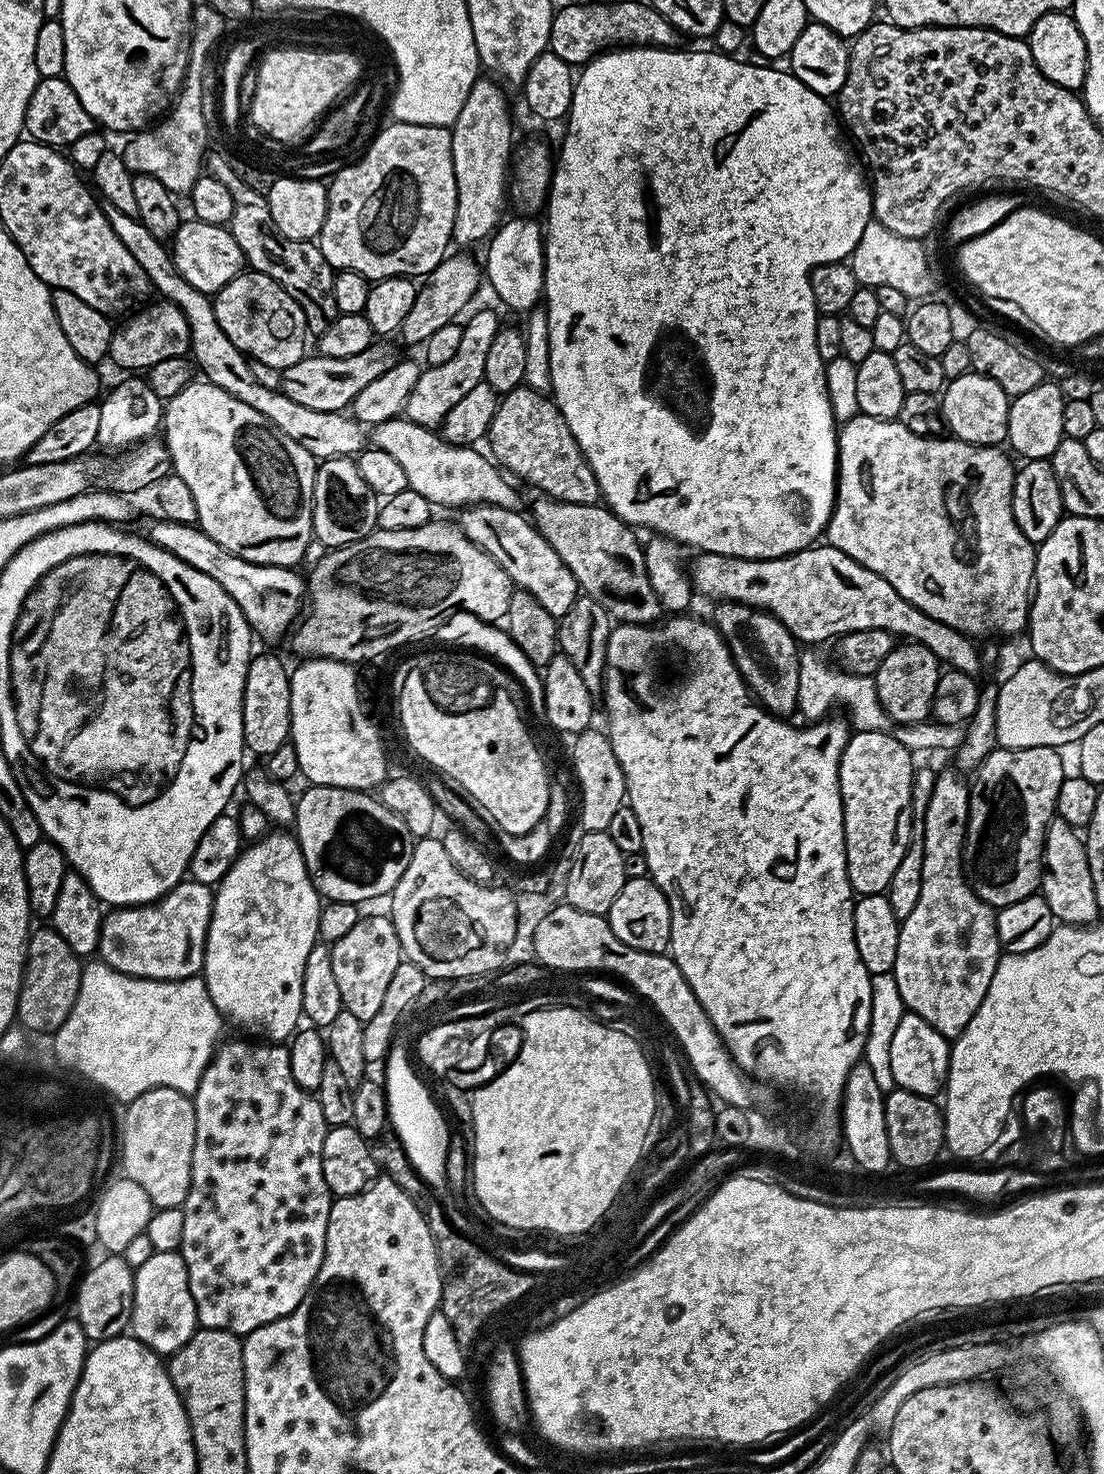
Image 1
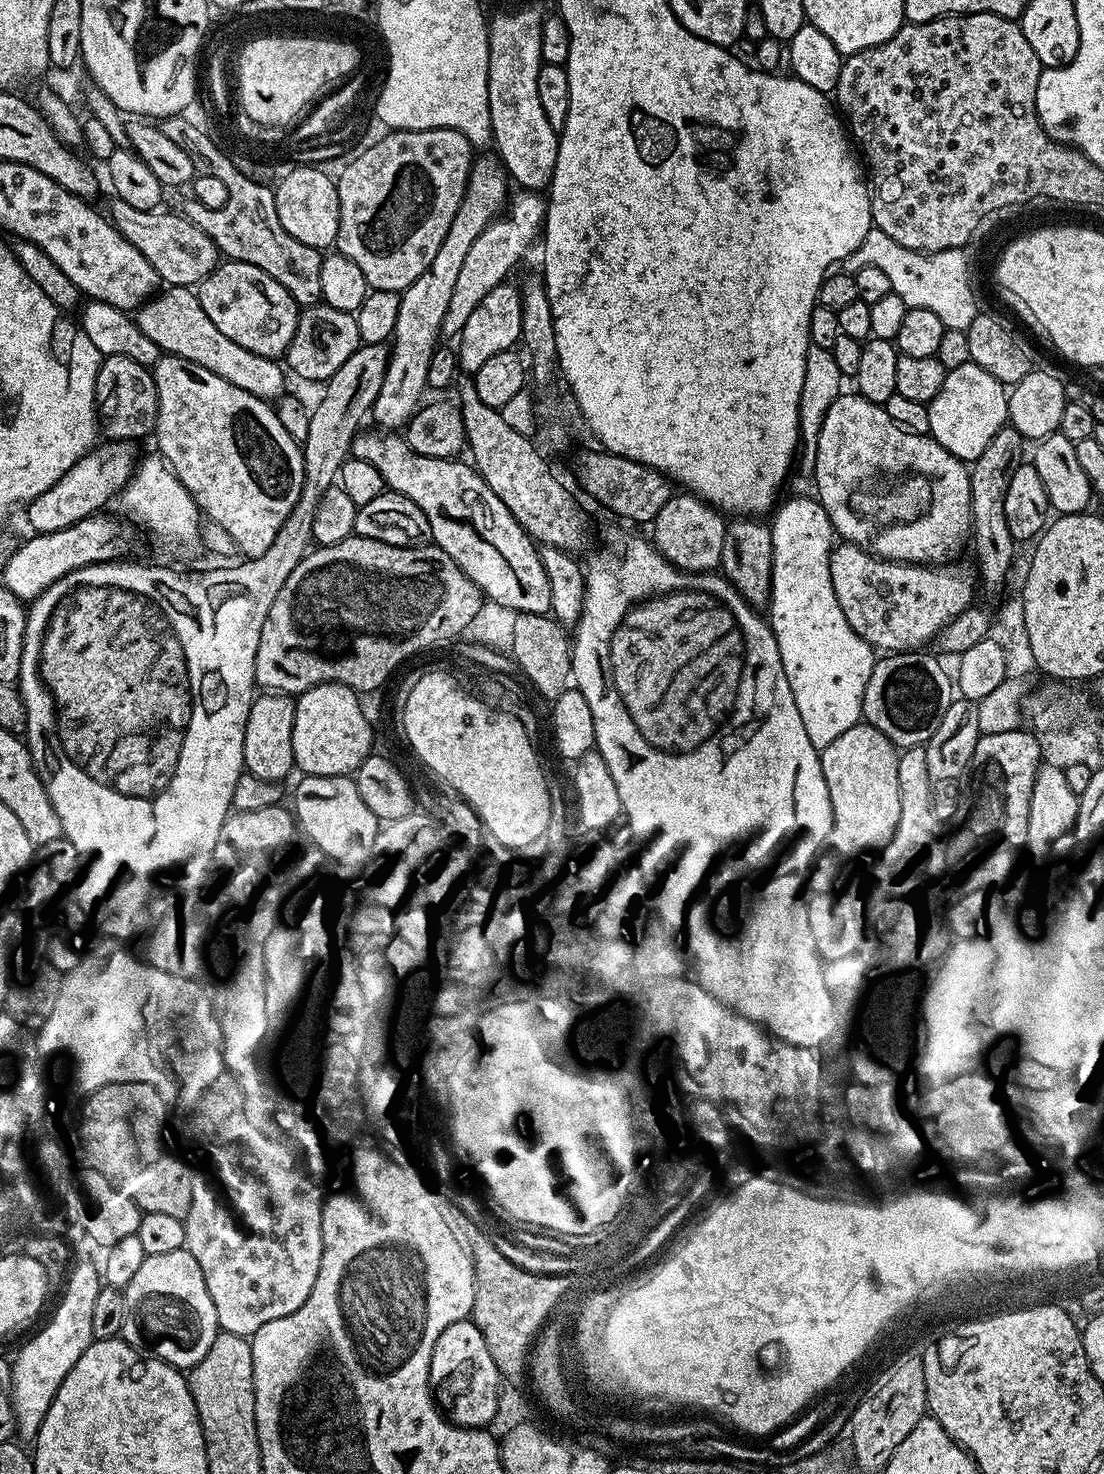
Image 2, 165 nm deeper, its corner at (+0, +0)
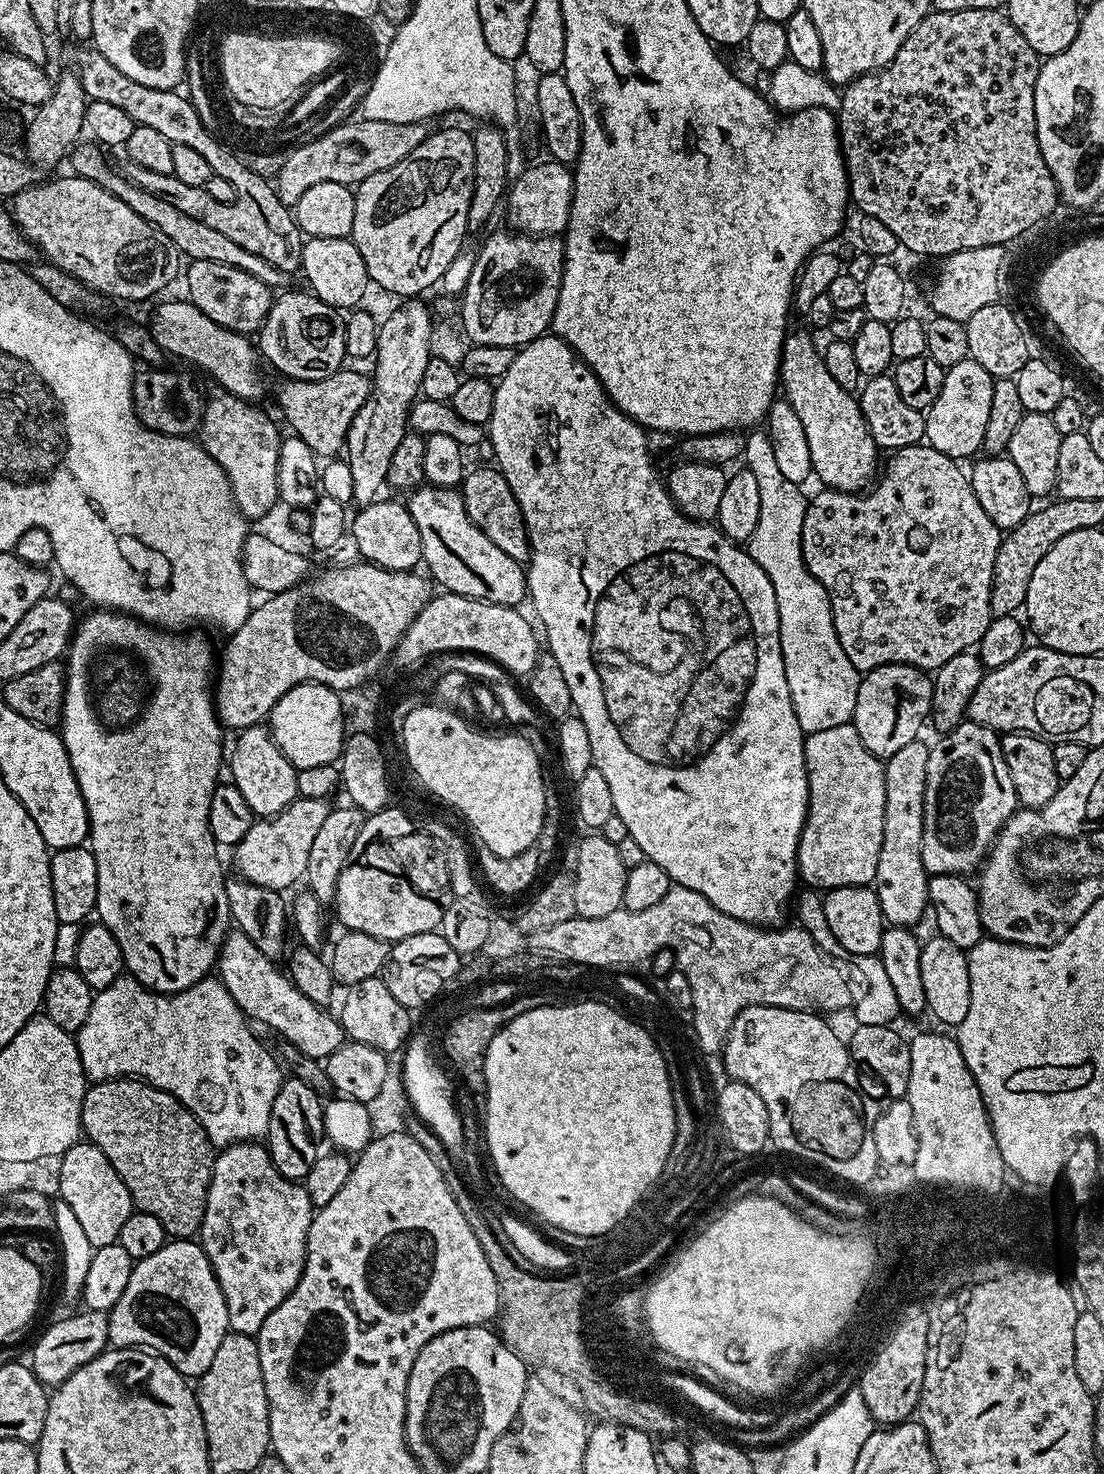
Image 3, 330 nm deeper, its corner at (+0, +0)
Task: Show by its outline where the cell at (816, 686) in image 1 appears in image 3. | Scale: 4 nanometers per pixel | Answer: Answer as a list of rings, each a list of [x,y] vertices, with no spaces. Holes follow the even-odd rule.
[[[767,431],[747,433],[742,460],[754,478],[758,478],[758,495],[762,497],[758,526],[754,526],[754,534],[746,541],[746,550],[754,562],[766,570],[770,586],[774,586],[780,619],[780,649],[798,726],[802,726],[806,734],[842,726],[849,723],[854,714],[861,673],[856,671],[850,658],[846,658],[842,642],[838,642],[832,607],[822,582],[810,574],[802,558],[802,518],[806,518],[809,497],[804,496],[801,485],[782,475]]]

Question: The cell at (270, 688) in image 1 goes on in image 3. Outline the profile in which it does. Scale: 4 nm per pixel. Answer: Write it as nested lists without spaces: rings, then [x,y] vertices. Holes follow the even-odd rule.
[[[263,723],[249,728],[239,729],[236,745],[230,748],[230,764],[232,760],[231,783],[242,790],[242,798],[246,798],[246,806],[250,806],[253,817],[267,818],[276,816],[286,806],[297,799],[296,774],[298,769],[282,754],[280,747],[274,742],[271,731]]]

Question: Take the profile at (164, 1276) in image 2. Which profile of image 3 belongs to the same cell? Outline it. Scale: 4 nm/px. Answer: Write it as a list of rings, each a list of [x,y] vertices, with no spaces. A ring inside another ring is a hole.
[[[192,1238],[173,1239],[164,1243],[158,1254],[135,1261],[130,1282],[126,1282],[126,1290],[122,1290],[122,1298],[118,1298],[108,1313],[108,1338],[115,1347],[139,1348],[165,1356],[185,1378],[198,1378],[208,1369],[229,1330],[226,1298],[222,1298],[218,1278],[199,1243]]]

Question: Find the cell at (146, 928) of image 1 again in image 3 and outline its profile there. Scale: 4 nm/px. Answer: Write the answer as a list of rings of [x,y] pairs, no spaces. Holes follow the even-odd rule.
[[[239,930],[229,931],[225,936],[220,953],[216,956],[215,975],[228,996],[249,1016],[268,1028],[273,1028],[284,1040],[289,1040],[298,1051],[312,1060],[323,1062],[334,1050],[345,1043],[344,1027],[321,1005],[310,1002],[306,994],[292,984],[292,980],[278,969],[277,961],[266,958],[250,938]],[[220,975],[220,976],[219,976]],[[224,983],[224,984],[223,984]]]

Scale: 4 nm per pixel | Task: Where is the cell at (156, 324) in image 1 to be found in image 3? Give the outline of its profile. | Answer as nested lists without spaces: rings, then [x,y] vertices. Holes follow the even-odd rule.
[[[342,368],[339,372],[320,380],[290,380],[285,379],[278,390],[278,400],[280,408],[290,424],[289,428],[295,435],[298,435],[313,453],[320,458],[335,457],[344,447],[345,438],[348,436],[350,422],[355,414],[366,402],[371,392],[371,377],[362,375],[354,370]]]

